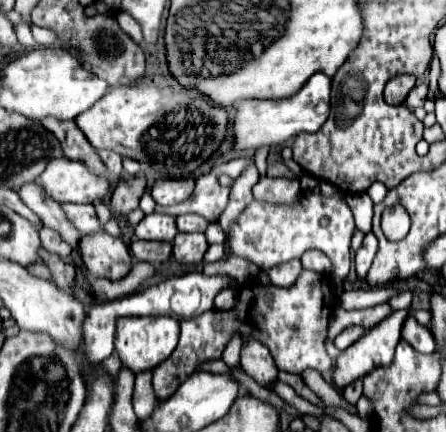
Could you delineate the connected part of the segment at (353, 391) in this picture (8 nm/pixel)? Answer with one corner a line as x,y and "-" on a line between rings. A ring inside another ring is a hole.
362,379
357,380
357,382
353,382
353,384
349,384
345,390
343,390
343,398
347,400
351,405
356,405
356,402
363,394
363,383

